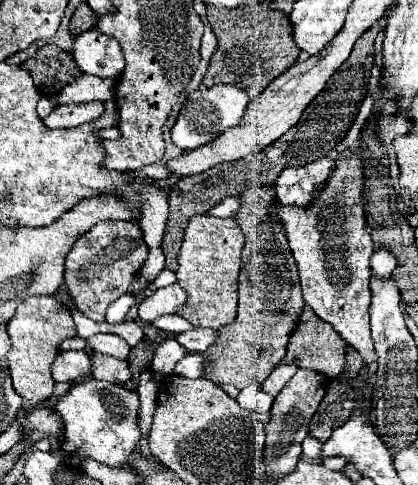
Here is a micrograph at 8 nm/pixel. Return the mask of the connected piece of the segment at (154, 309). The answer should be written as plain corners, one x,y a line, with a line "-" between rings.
179,284
165,286
165,292
155,292
151,296
151,310
143,310
141,318
147,322
153,322
159,316
177,312
177,308
183,306
183,302
187,302
187,294

